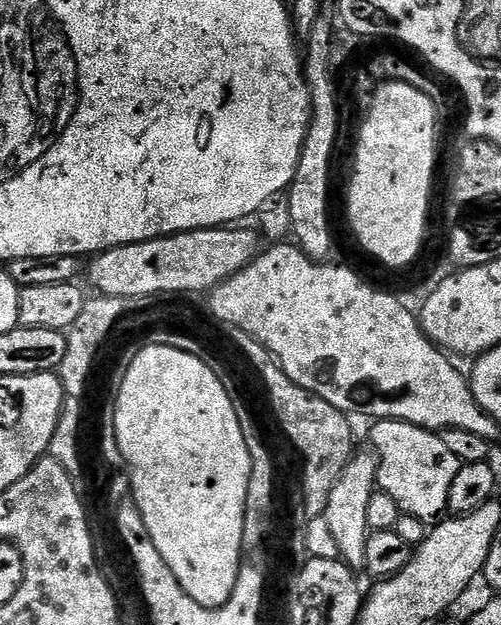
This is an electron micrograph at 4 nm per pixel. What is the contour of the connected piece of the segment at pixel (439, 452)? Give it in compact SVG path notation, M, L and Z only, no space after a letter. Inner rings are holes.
M394 418L374 421L372 426L369 438L373 441L372 453L377 456L379 489L393 497L402 514L410 514L427 524L436 523L449 509L451 484L462 462L443 444L440 433L410 422L396 422Z

